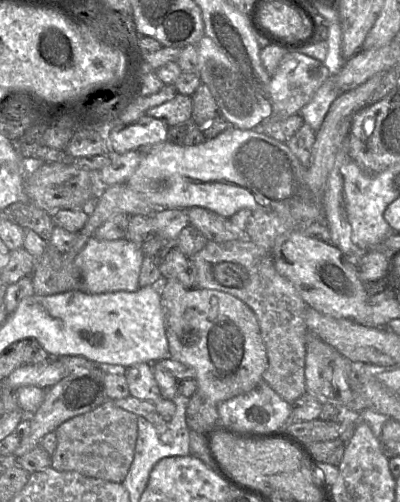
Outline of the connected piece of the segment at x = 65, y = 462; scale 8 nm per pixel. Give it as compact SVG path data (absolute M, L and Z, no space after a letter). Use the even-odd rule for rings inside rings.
M107 400L91 412L73 417L56 430L57 448L51 467L59 472L74 471L84 476L122 483L134 459L138 416Z

